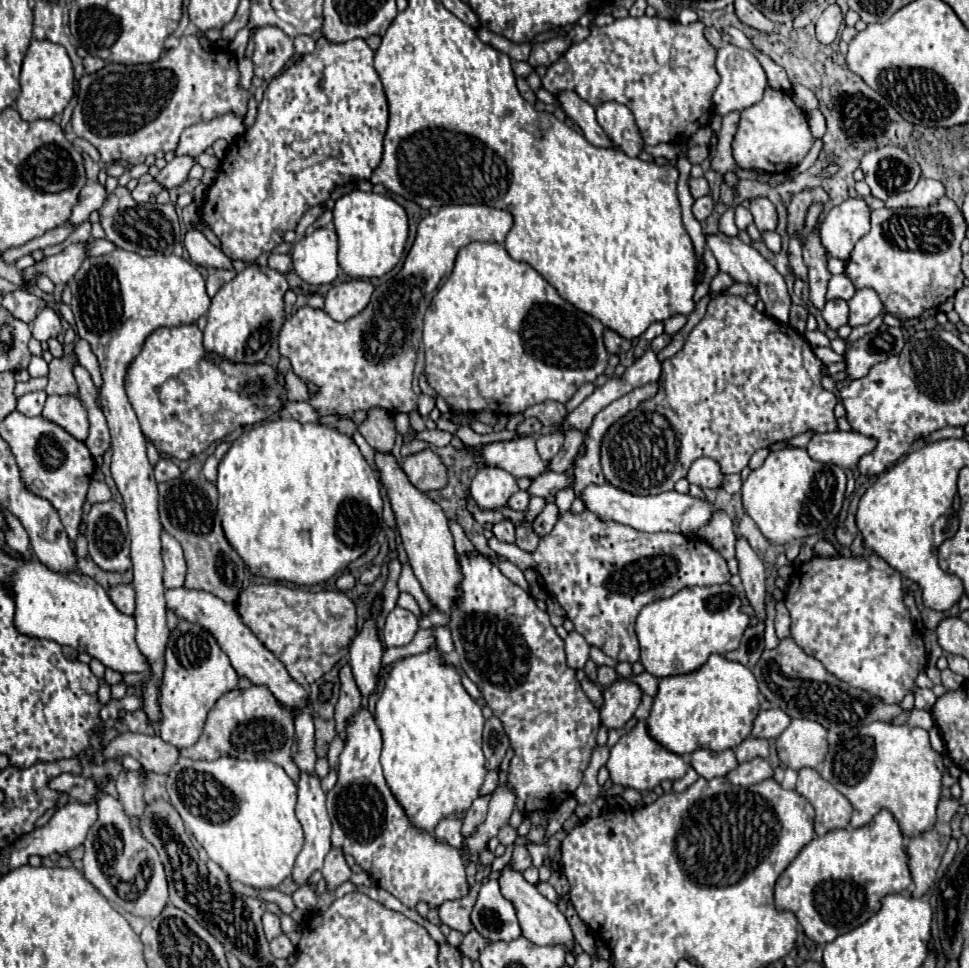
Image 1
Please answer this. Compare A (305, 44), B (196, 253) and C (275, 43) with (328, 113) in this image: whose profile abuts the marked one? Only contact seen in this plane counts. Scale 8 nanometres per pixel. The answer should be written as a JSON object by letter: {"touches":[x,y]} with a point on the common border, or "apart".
{"A":{"touches":[314,48]},"B":{"touches":[225,254]},"C":{"touches":[281,72]}}

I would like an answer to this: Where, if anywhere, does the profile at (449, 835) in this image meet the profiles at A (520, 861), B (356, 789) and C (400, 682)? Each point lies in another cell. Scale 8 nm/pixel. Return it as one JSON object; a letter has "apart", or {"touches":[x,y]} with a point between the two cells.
{"A":"apart","B":{"touches":[444,842]},"C":{"touches":[445,817]}}

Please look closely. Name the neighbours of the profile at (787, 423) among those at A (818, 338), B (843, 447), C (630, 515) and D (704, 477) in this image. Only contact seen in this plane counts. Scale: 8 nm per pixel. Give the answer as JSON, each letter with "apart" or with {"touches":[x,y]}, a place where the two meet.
{"A":{"touches":[807,341]},"B":{"touches":[825,431]},"C":{"touches":[636,493]},"D":{"touches":[711,459]}}

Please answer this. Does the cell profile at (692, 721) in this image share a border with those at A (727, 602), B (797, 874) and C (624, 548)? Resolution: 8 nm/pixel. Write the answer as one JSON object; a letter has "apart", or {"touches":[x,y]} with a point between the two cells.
{"A":{"touches":[694,669]},"B":"apart","C":"apart"}

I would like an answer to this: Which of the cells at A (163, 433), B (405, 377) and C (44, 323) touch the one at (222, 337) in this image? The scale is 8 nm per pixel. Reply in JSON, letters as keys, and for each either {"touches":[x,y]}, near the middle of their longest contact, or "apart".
{"A":{"touches":[223,358]},"B":{"touches":[281,326]},"C":"apart"}

